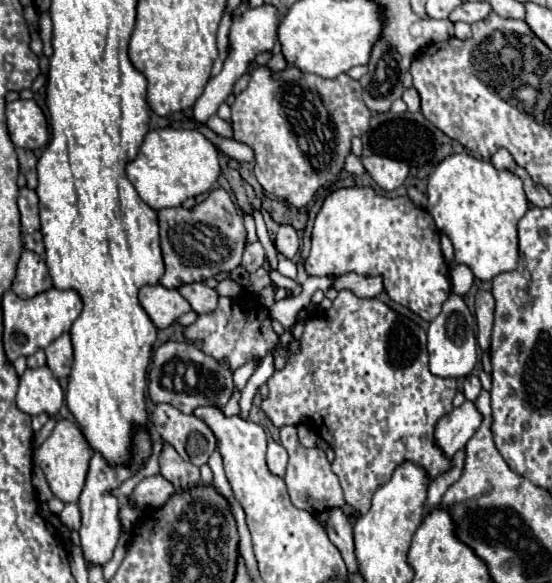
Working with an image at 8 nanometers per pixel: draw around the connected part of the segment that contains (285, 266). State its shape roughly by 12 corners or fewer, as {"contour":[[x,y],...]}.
{"contour":[[278,254],[278,272],[296,280],[296,264]]}

